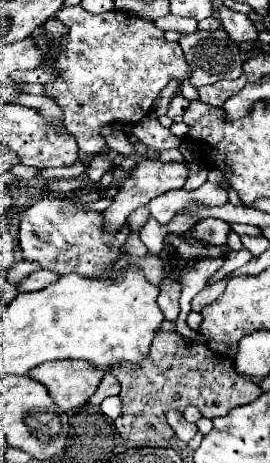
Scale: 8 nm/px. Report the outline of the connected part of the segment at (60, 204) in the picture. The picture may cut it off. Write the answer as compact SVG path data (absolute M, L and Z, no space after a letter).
M42 197L22 213L18 241L24 259L40 263L42 269L60 275L78 273L82 277L102 277L104 271L122 257L120 247L130 235L128 225L116 233L104 231L102 225L102 213L86 211L80 203L74 203L68 197Z

